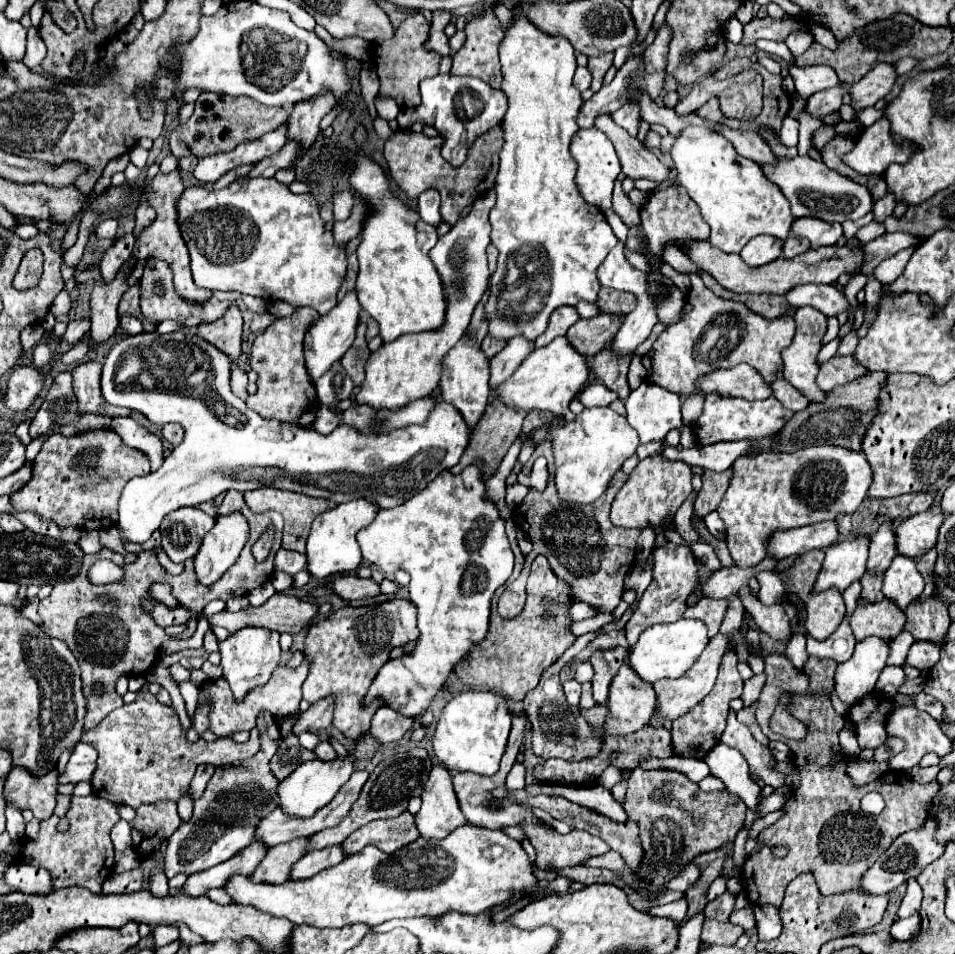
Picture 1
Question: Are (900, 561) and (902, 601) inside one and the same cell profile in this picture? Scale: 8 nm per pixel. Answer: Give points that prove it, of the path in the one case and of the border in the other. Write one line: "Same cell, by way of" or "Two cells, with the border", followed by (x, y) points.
Same cell, by way of (903, 574), (903, 583)

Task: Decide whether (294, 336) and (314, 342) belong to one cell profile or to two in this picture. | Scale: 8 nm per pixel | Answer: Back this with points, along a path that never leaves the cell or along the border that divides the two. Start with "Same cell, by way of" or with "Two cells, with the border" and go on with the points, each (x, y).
Two cells, with the border (315, 385), (311, 383), (310, 375), (306, 370), (305, 358), (303, 355), (303, 343), (304, 338), (308, 333), (308, 330), (320, 319), (321, 315)

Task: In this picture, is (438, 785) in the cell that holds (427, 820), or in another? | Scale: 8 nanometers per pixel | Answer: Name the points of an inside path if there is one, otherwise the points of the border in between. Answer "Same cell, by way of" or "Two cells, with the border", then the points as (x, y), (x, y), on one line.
Same cell, by way of (431, 815)

